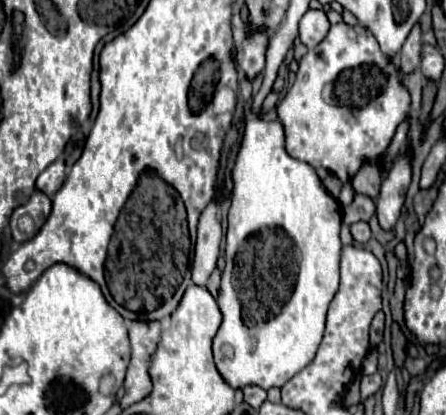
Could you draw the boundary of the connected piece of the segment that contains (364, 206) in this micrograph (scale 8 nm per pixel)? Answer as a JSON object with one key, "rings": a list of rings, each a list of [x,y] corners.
{"rings":[[[356,194],[354,200],[352,200],[352,204],[346,206],[344,212],[342,212],[344,214],[344,222],[346,224],[354,224],[354,222],[360,222],[360,220],[368,222],[372,218],[374,210],[376,210],[376,204],[374,204],[372,198]]]}

